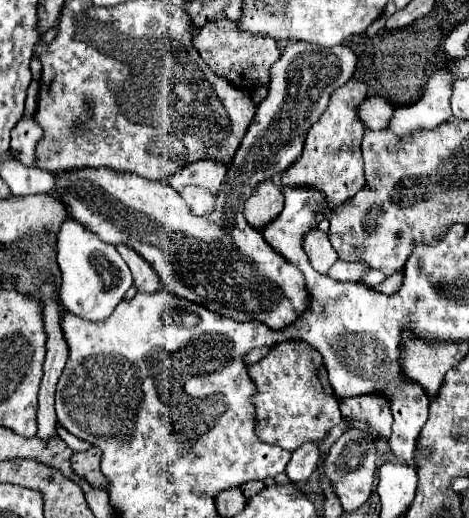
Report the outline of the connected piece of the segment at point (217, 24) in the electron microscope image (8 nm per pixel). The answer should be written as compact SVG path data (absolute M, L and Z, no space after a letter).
M215 19L205 23L197 35L193 35L193 47L203 61L223 79L241 89L253 89L267 85L271 65L281 57L281 51L269 37L249 37L249 33L237 33L237 27L229 19Z

